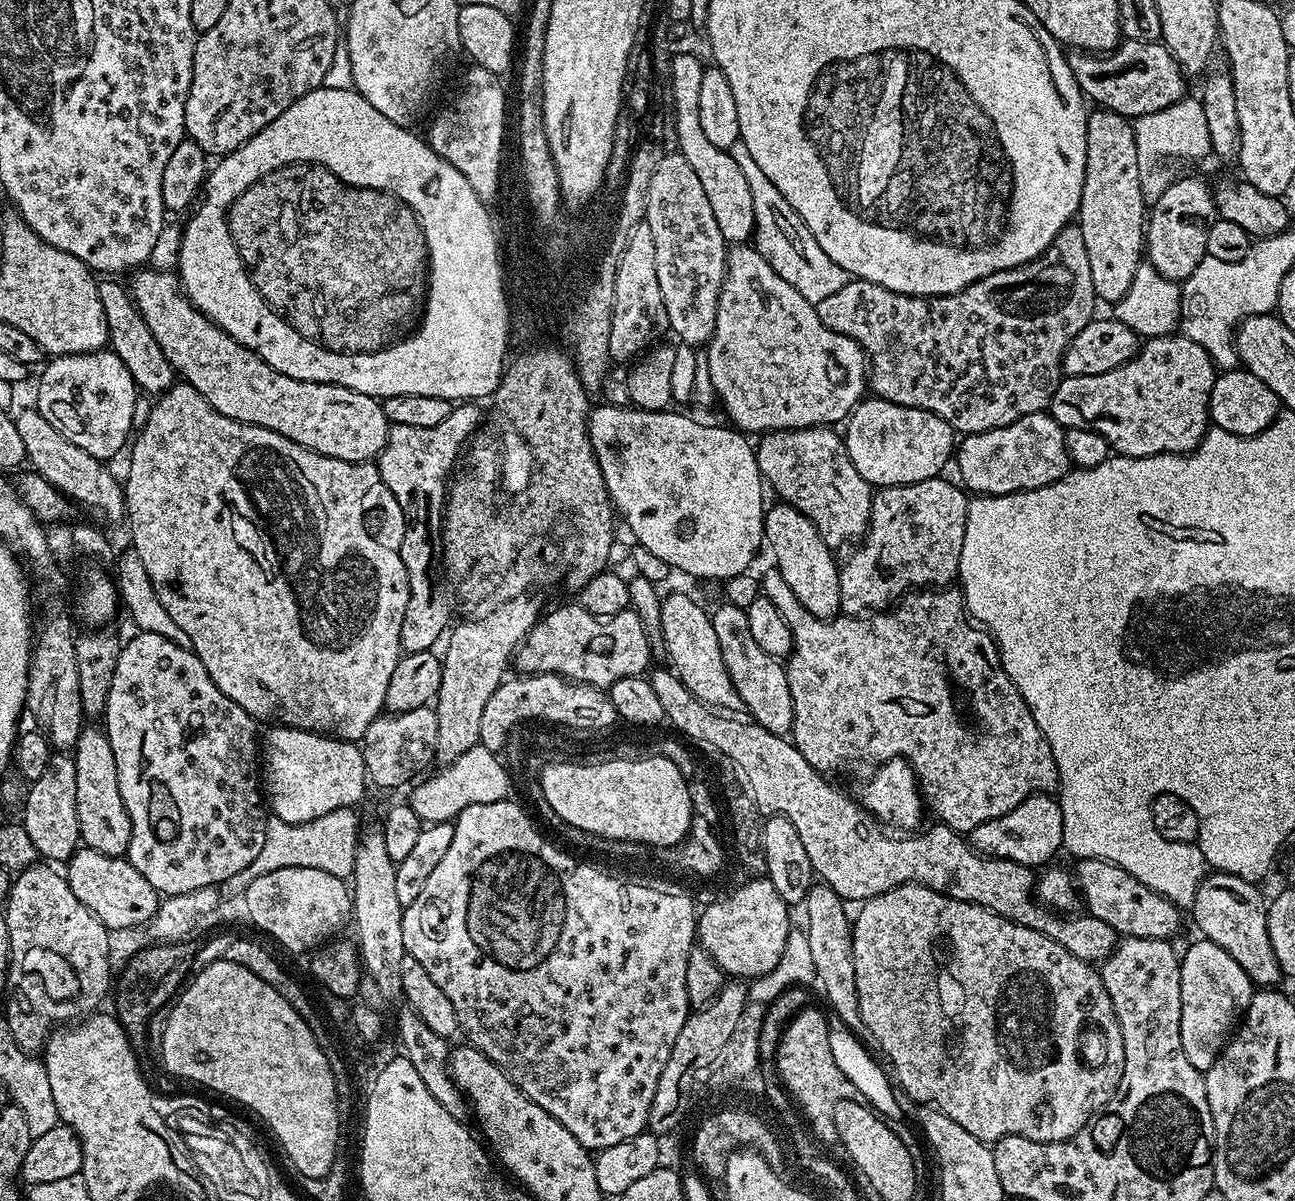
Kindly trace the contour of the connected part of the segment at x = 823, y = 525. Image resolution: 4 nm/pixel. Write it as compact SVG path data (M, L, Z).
M821 426L818 428L786 428L783 430L777 430L774 432L763 433L759 437L758 443L755 445L756 449L756 461L760 467L760 475L764 478L764 483L769 489L772 488L777 492L779 499L783 503L788 504L791 508L796 508L806 518L812 520L812 524L818 530L818 534L822 538L822 542L826 542L826 546L833 550L839 550L843 546L844 540L852 540L856 542L863 537L864 533L868 530L868 519L870 518L870 510L872 509L872 498L874 495L873 485L866 482L866 478L862 478L862 474L858 474L858 470L854 470L854 462L850 462L850 454L846 450L844 445L843 435L832 426Z

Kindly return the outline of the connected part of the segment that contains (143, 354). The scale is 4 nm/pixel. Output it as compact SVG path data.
M104 278L98 283L98 298L102 298L102 310L106 310L106 326L108 327L108 344L111 351L122 358L126 370L134 378L137 389L141 393L156 392L163 394L172 387L174 373L170 362L166 362L166 354L162 354L162 346L154 342L154 334L150 334L150 326L142 318L132 300L132 293L127 287L119 284L119 279Z

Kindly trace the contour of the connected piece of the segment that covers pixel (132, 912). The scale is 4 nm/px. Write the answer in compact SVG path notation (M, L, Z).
M81 846L67 861L66 868L66 879L70 890L74 890L74 898L78 898L78 902L89 908L110 930L147 925L158 910L161 893L156 892L125 857L98 854L98 850Z

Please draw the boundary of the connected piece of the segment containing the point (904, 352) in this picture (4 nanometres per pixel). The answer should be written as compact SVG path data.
M1069 226L1063 228L1056 235L1052 245L1037 260L1029 260L1028 263L1020 264L1016 268L990 274L986 278L966 286L961 292L927 300L922 296L898 294L894 290L886 290L886 286L878 286L874 282L852 278L849 279L846 286L842 286L842 290L838 290L838 294L830 294L830 298L817 304L816 313L822 326L826 326L846 338L856 340L860 344L868 362L867 387L873 397L933 412L942 417L957 433L971 434L1010 426L1010 422L1018 422L1018 418L1022 418L1026 414L1045 411L1051 405L1054 390L1062 379L1061 368L1064 352L1070 346L1074 336L1097 315L1096 304L1098 305L1098 297L1094 294L1094 282L1090 282L1090 258L1086 254L1086 242L1082 238L1082 230L1078 226Z

